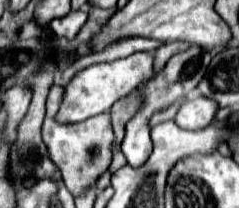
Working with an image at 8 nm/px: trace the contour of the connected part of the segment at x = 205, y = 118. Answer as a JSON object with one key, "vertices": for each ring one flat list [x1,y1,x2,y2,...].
{"vertices":[[188,95,188,99,182,103,178,115,176,115,176,125,182,127,182,129,190,129,190,131,196,131,196,129,204,129,212,123,214,115,218,111,218,103,208,99,208,97,202,97,202,95]]}

